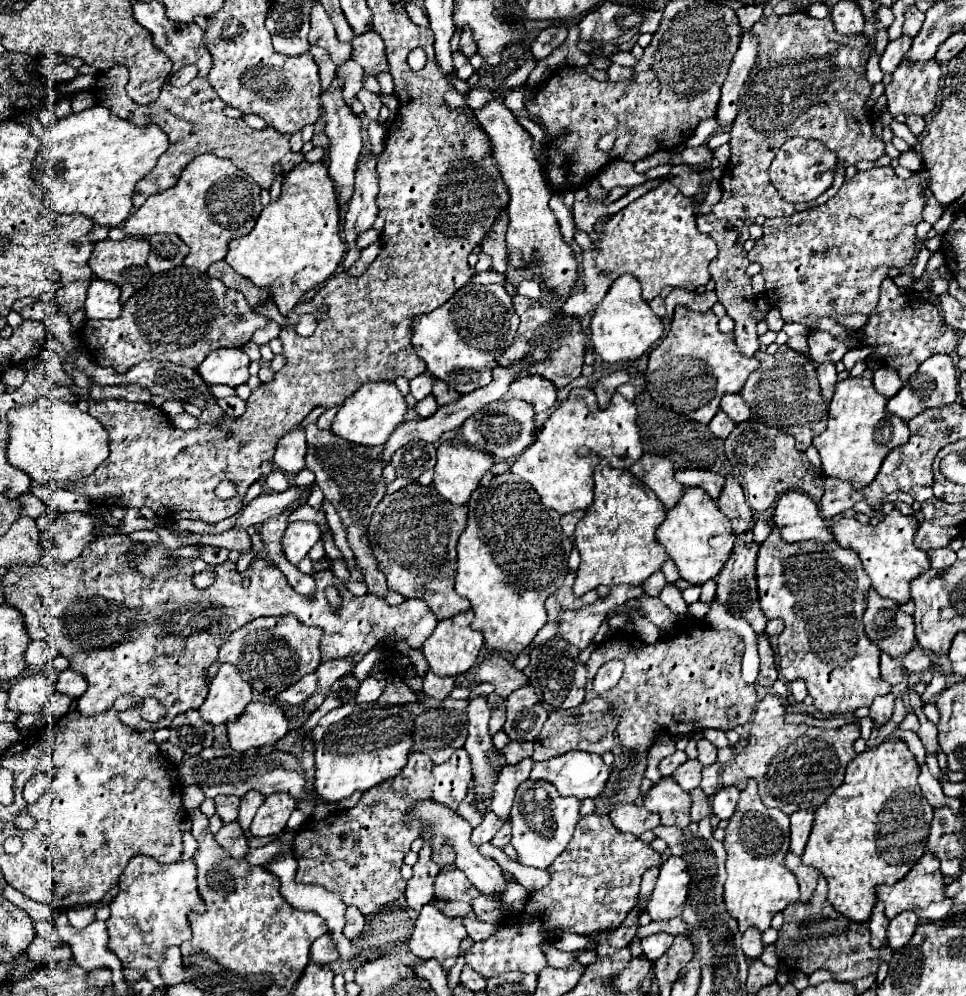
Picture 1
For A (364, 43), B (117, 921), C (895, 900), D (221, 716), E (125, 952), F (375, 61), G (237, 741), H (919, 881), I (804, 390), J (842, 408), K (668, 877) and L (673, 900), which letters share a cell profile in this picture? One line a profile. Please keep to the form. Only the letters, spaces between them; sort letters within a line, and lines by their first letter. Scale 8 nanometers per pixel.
A F
B E
C H
D
G
I
J
K L

